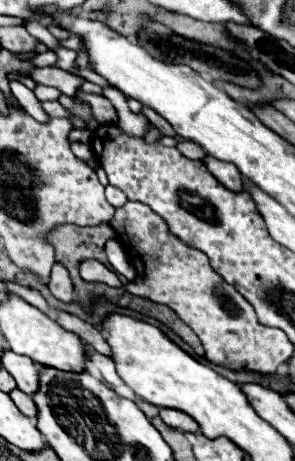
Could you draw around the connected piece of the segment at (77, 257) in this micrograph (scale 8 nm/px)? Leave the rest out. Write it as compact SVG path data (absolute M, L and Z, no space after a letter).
M66 224L66 226L56 228L48 236L48 240L56 248L56 260L68 268L70 278L74 282L74 290L78 292L78 298L84 306L88 306L88 302L90 302L90 282L84 282L80 278L78 266L82 260L88 260L88 258L108 264L108 258L104 252L104 242L110 236L114 236L114 230L108 224L98 224L98 226L90 226L90 228Z

